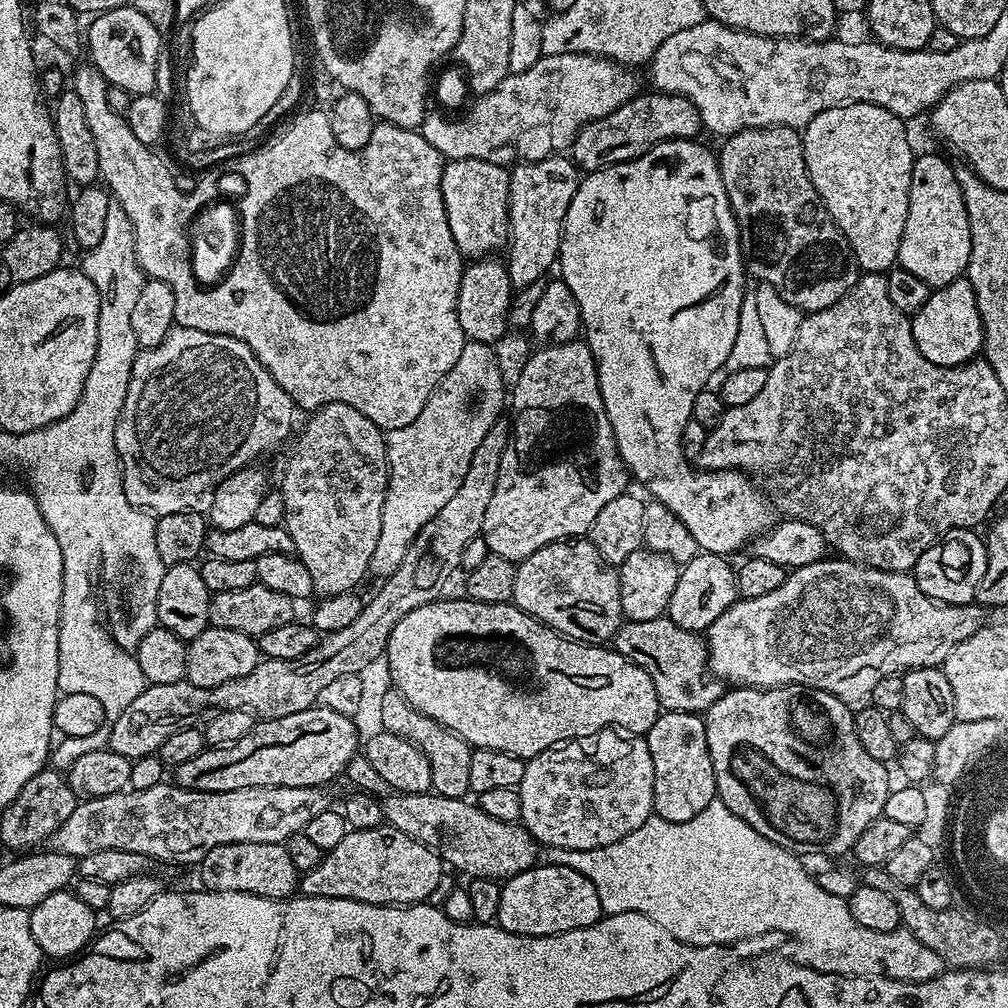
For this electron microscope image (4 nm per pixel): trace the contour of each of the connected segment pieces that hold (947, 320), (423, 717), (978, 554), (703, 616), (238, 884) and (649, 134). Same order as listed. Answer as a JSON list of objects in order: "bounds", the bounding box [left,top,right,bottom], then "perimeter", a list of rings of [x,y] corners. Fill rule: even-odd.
[{"bounds":[911,278,984,368],"perimeter":[[[967,278],[950,282],[935,289],[926,298],[926,306],[911,313],[914,342],[922,354],[934,366],[953,368],[977,359],[984,347],[984,327],[978,314],[978,298],[974,298],[974,286]]]},{"bounds":[379,690,473,798],"perimeter":[[[387,690],[380,696],[380,724],[379,727],[390,734],[398,734],[406,738],[414,746],[426,754],[430,762],[430,774],[432,775],[432,792],[446,798],[464,798],[470,792],[470,754],[473,747],[467,744],[458,734],[454,734],[446,726],[434,722],[426,714],[414,710],[410,702],[402,693],[395,690]]]},{"bounds":[914,528,989,604],"perimeter":[[[955,528],[950,530],[945,536],[940,537],[940,539],[930,545],[929,548],[924,551],[921,556],[918,558],[914,569],[914,575],[916,577],[916,585],[918,590],[922,590],[922,594],[926,594],[931,600],[936,601],[937,604],[971,604],[976,599],[976,591],[978,586],[982,582],[982,574],[986,574],[986,562],[988,561],[988,550],[989,545],[986,543],[985,537],[981,535],[979,531],[973,530],[971,528]]]},{"bounds":[666,551,738,634],"perimeter":[[[699,551],[692,560],[684,563],[680,569],[680,577],[678,578],[678,586],[674,586],[674,594],[670,594],[670,602],[668,603],[668,611],[666,613],[669,620],[674,622],[674,626],[682,626],[682,630],[686,630],[687,632],[694,632],[697,634],[707,633],[708,628],[718,619],[718,617],[723,614],[724,611],[727,610],[729,606],[735,604],[738,599],[738,593],[736,590],[736,573],[734,571],[733,565],[728,565],[729,562],[723,555],[718,553],[710,553]]]},{"bounds":[200,842,298,900],"perimeter":[[[234,842],[214,846],[200,859],[200,880],[209,892],[241,892],[271,900],[287,900],[297,891],[298,873],[283,844]]]},{"bounds":[570,91,702,173],"perimeter":[[[649,91],[649,96],[637,94],[626,101],[614,114],[598,118],[580,128],[570,149],[570,159],[577,169],[585,173],[597,172],[618,162],[626,162],[646,154],[653,144],[663,140],[690,140],[699,137],[702,132],[700,115],[684,96],[675,96],[672,92]]]}]

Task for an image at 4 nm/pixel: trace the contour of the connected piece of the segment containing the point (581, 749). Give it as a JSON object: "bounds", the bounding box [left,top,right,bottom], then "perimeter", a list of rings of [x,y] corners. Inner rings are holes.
{"bounds":[518,730,654,852],"perimeter":[[[605,730],[597,732],[591,744],[592,748],[587,748],[589,745],[584,742],[565,742],[546,749],[524,765],[518,789],[522,802],[520,820],[541,845],[579,852],[605,848],[610,842],[618,842],[618,838],[626,838],[626,834],[638,830],[638,826],[653,815],[654,762],[650,758],[647,739],[636,734]]]}

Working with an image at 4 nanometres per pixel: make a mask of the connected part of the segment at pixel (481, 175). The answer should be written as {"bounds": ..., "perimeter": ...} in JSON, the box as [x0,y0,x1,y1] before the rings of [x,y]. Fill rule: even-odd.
{"bounds":[442,158,510,258],"perimeter":[[[466,158],[449,160],[442,170],[442,202],[446,206],[446,218],[450,222],[450,234],[458,246],[461,257],[488,258],[505,247],[508,242],[508,191],[510,172],[505,165]]]}

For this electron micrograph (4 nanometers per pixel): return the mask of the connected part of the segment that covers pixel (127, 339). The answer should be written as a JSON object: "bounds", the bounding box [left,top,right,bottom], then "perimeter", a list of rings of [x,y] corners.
{"bounds":[31,202,166,718],"perimeter":[[[112,202],[109,203],[106,210],[106,230],[98,242],[98,246],[87,249],[83,253],[84,264],[82,271],[94,286],[100,295],[100,309],[98,310],[98,346],[94,354],[94,362],[90,366],[90,374],[86,374],[84,379],[84,389],[82,390],[74,410],[68,416],[61,420],[55,420],[45,428],[40,428],[40,436],[36,436],[36,490],[31,493],[36,499],[38,510],[42,510],[42,518],[45,518],[46,524],[50,527],[51,533],[58,541],[63,560],[63,590],[60,599],[60,625],[58,626],[58,689],[63,694],[88,694],[91,698],[96,698],[99,704],[99,711],[105,712],[108,718],[115,718],[142,694],[146,686],[142,666],[138,666],[136,657],[136,647],[142,642],[142,638],[149,630],[157,627],[156,602],[158,600],[158,586],[162,584],[164,570],[166,565],[162,558],[158,558],[158,546],[154,542],[156,533],[157,517],[153,513],[134,506],[128,501],[128,496],[124,493],[124,477],[120,471],[120,455],[116,452],[116,423],[120,417],[120,411],[126,398],[126,390],[130,382],[132,373],[132,364],[136,360],[138,345],[134,338],[134,330],[130,326],[130,314],[134,311],[134,305],[138,303],[138,294],[142,290],[146,279],[140,270],[140,264],[136,260],[136,247],[134,246],[134,230],[130,218],[126,218],[126,210],[122,210],[120,205]]]}

